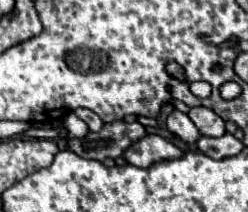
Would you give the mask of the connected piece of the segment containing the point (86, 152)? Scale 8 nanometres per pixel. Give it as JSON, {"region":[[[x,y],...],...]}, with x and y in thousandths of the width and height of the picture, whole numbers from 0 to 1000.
{"region":[[[452,575],[452,585],[419,585],[419,604],[387,632],[387,623],[355,623],[331,660],[290,660],[282,670],[282,708],[306,717],[331,745],[363,745],[363,755],[395,755],[419,764],[419,745],[492,745],[500,717],[516,708],[516,689],[532,689],[532,670],[556,670],[565,651],[589,642],[589,613],[565,575]]]}

